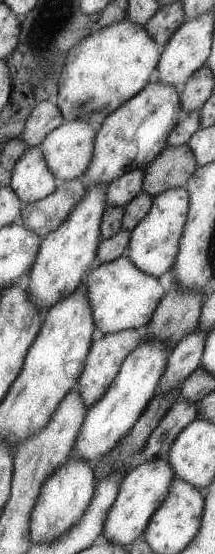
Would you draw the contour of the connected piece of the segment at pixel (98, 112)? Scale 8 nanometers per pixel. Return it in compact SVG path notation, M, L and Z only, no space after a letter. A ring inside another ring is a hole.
M129 18L113 22L111 26L102 28L96 33L88 34L83 39L80 37L78 51L73 54L70 61L63 61L66 77L56 95L55 104L59 106L66 120L90 121L95 127L100 127L105 120L118 110L133 96L137 96L151 80L158 78L158 65L166 46L153 40L153 36L147 32L146 26L139 26Z

